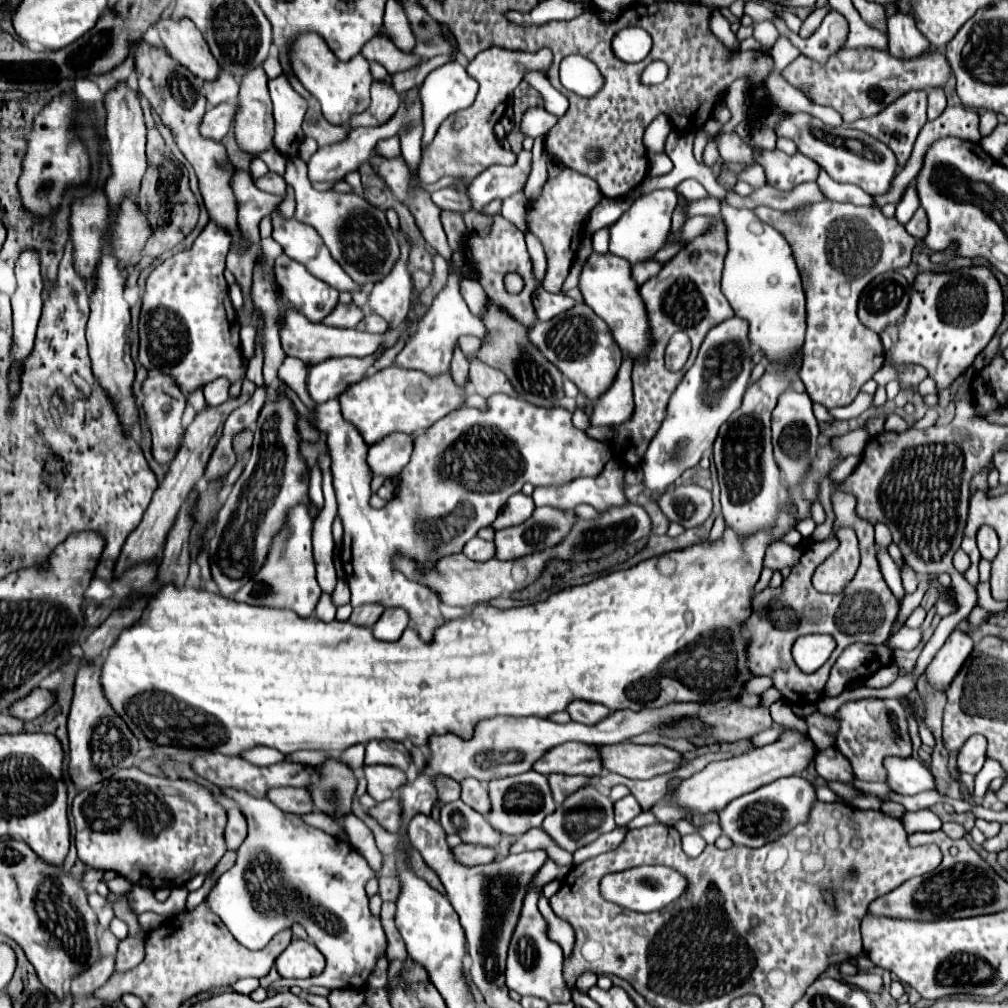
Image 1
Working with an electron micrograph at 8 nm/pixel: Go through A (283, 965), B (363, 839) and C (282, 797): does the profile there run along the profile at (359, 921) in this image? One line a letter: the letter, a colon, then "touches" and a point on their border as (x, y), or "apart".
A: touches (315, 975)
B: touches (362, 855)
C: touches (280, 808)

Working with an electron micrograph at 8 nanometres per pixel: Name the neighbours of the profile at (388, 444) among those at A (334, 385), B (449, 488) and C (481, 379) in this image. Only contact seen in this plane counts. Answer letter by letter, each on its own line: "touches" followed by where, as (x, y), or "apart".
A: apart
B: touches (409, 457)
C: apart

